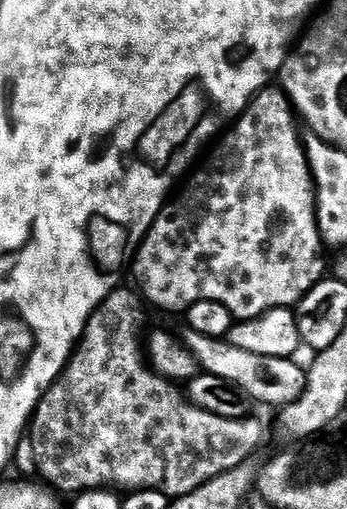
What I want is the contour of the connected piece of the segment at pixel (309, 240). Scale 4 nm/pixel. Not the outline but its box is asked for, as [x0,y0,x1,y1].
[132,84,327,320]

